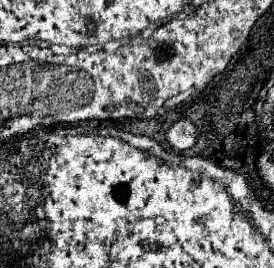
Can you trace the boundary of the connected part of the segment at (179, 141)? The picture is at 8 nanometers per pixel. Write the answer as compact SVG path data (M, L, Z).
M182 119L178 123L174 123L168 133L166 133L166 139L168 143L174 147L174 149L190 149L194 143L196 143L196 137L198 137L198 131L196 131L196 125L190 123L188 119Z

